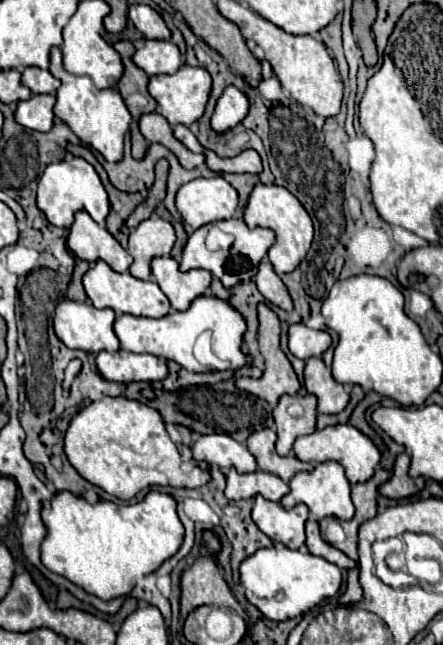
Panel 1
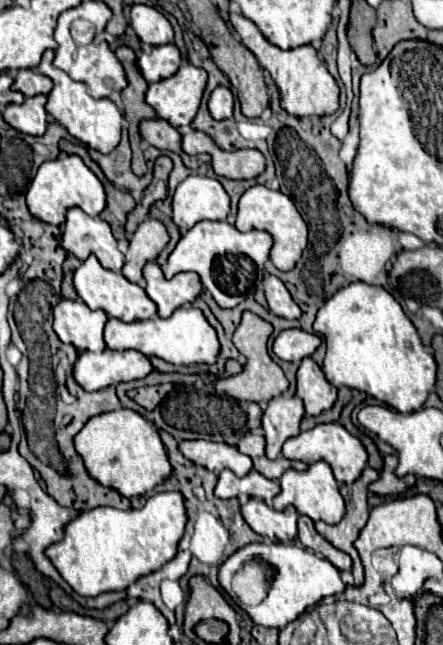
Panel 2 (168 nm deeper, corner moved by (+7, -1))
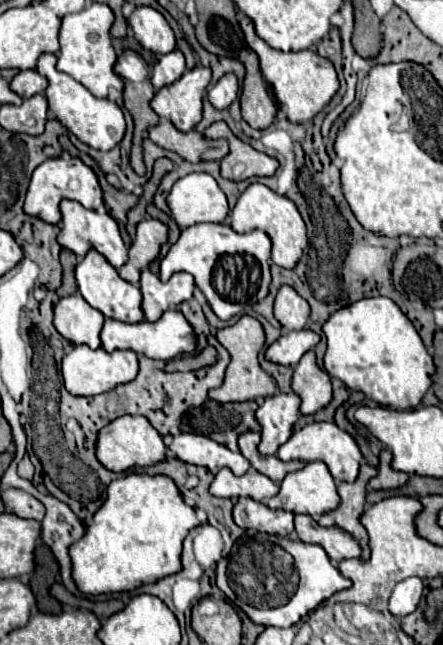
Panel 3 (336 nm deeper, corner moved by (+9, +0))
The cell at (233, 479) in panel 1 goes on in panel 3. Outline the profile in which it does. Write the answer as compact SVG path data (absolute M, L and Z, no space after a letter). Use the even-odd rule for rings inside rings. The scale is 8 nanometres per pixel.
M222 468L210 486L210 492L214 496L220 496L220 498L248 496L258 502L266 502L268 498L276 496L278 490L280 488L270 478L256 472L254 468L250 468L244 476L234 476L232 470Z

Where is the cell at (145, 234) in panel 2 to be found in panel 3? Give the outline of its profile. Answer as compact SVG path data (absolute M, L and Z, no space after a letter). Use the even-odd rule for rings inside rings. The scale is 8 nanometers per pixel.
M154 218L142 220L138 224L136 240L132 242L132 248L130 248L130 258L122 268L118 268L120 278L136 286L140 280L140 272L144 268L148 268L148 264L158 256L160 246L166 240L168 240L166 224L162 224L160 220L154 220Z

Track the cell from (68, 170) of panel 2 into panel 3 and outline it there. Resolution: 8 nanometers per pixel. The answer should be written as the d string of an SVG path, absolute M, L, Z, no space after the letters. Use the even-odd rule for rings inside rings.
M60 156L60 158L48 158L46 162L42 162L32 174L32 182L26 192L24 212L28 216L36 216L48 224L58 224L58 220L60 220L58 218L58 204L64 198L76 200L84 208L90 208L90 210L102 208L102 190L100 190L98 178L92 172L92 168L88 168L80 158Z

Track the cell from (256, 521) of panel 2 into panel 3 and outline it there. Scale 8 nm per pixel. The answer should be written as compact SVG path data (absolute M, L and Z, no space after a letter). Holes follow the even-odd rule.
M238 498L234 504L234 522L240 528L252 528L256 532L290 536L294 532L294 514L286 510L272 510L252 498Z

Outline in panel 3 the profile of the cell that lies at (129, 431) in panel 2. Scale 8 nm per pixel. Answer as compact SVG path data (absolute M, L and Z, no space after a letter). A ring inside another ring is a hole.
M122 416L100 430L96 456L104 468L112 472L126 472L136 466L146 468L156 462L162 462L166 458L166 444L162 442L162 436L154 430L154 426L144 416Z

